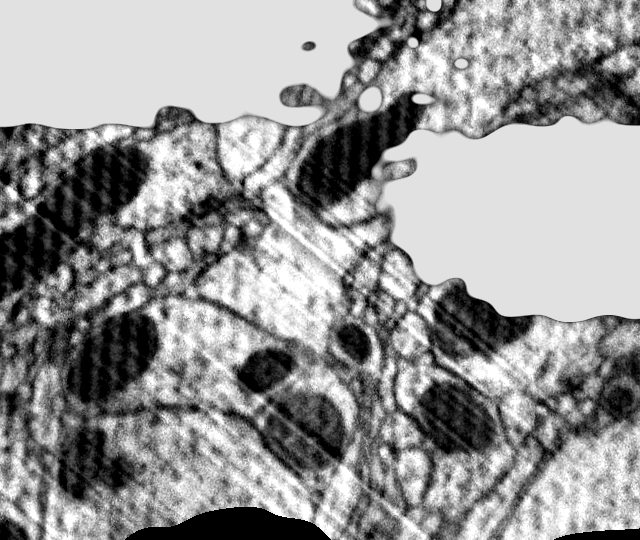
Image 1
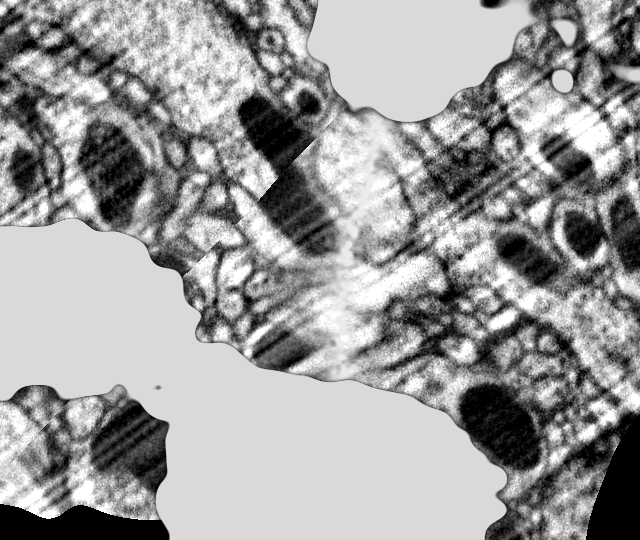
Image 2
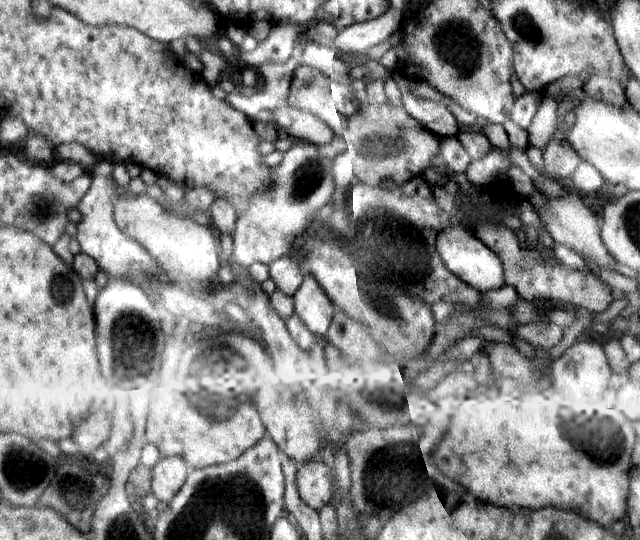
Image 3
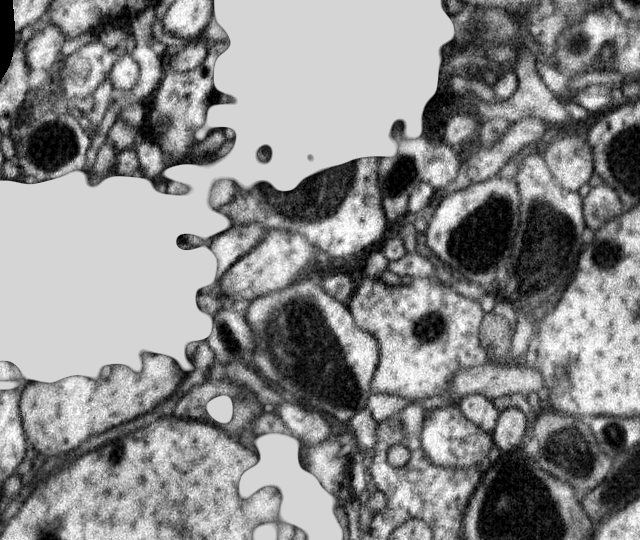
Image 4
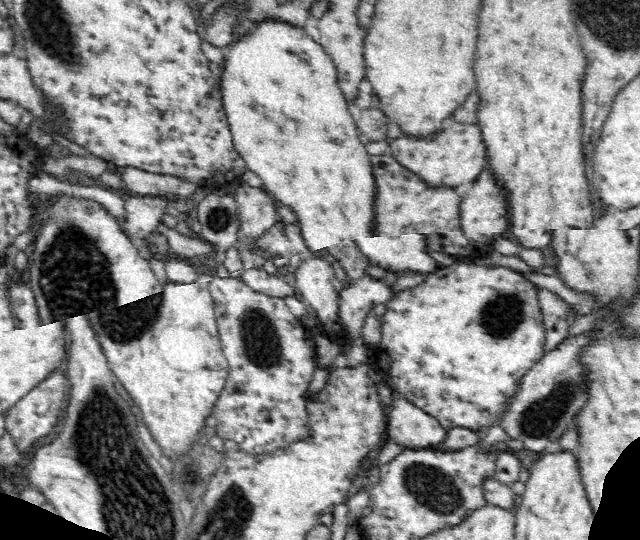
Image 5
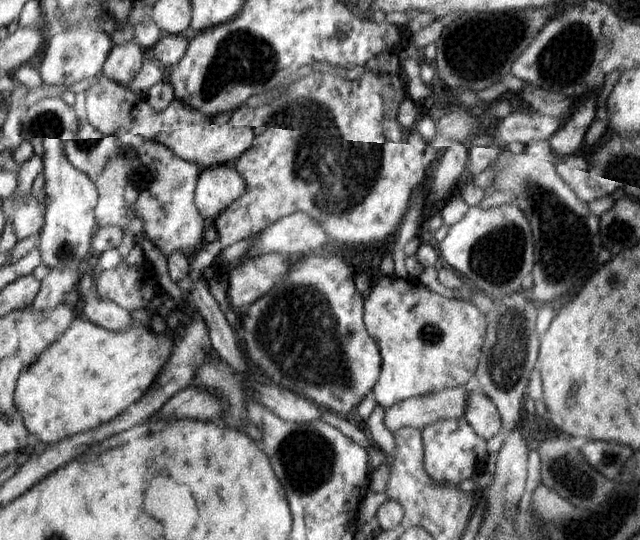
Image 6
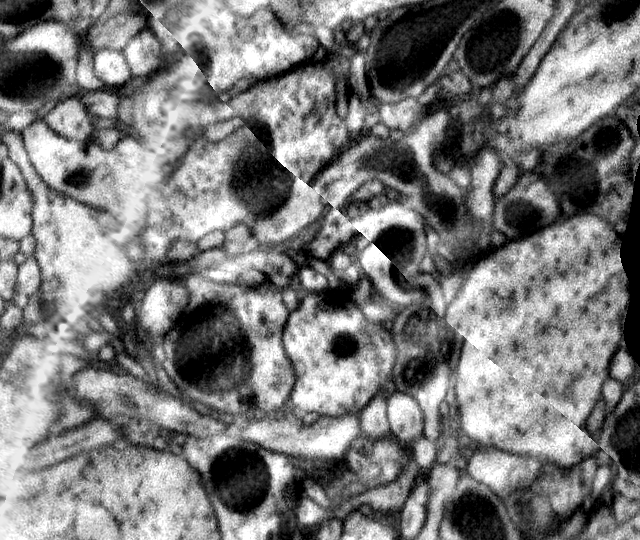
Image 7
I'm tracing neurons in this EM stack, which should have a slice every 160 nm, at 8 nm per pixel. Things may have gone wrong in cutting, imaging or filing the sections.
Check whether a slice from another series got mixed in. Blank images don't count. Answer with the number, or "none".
5

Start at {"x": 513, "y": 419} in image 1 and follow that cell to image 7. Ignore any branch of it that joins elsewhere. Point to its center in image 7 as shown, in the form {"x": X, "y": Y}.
{"x": 406, "y": 415}

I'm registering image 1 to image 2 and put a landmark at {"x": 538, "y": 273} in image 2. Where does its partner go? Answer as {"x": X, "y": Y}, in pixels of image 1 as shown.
{"x": 81, "y": 207}

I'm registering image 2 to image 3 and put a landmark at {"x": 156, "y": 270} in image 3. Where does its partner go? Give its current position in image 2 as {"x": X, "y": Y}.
{"x": 116, "y": 172}

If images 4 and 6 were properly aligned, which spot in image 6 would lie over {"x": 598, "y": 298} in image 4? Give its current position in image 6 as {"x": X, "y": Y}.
{"x": 610, "y": 317}

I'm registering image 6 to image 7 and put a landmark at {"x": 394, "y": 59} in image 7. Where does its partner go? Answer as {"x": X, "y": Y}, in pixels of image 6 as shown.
{"x": 467, "y": 65}

